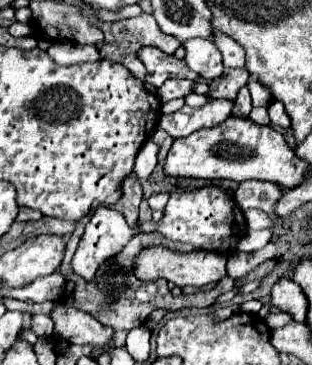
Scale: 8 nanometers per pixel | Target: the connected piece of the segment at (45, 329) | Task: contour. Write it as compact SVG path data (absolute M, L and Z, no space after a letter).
M33 315L30 329L39 337L50 337L53 334L54 323L49 316Z

